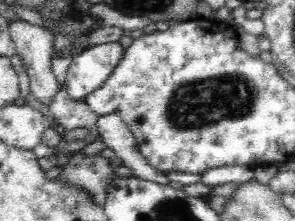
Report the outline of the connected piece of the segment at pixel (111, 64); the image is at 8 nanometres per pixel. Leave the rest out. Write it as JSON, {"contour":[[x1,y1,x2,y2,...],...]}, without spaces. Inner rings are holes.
{"contour":[[112,42,92,46,73,57,65,80,70,99,85,101,89,93,102,87,122,56,120,43]]}

